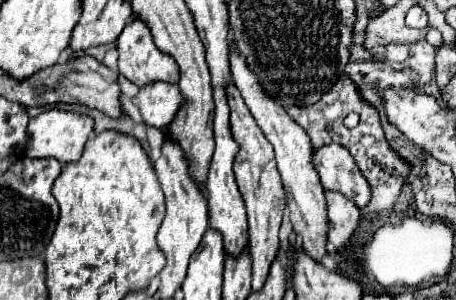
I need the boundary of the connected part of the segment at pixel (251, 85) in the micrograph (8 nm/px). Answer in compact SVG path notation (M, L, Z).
M230 50L230 70L232 70L234 84L240 90L240 94L244 98L246 106L250 108L254 120L258 122L258 126L264 132L264 136L268 138L268 142L274 146L276 164L278 164L278 172L280 172L282 182L284 182L294 232L298 236L302 236L302 248L306 250L306 254L310 254L310 258L320 262L326 256L328 214L326 214L324 188L320 184L318 170L314 170L314 162L312 162L314 146L312 146L308 134L288 116L288 112L282 110L282 106L278 102L274 102L272 98L268 98L264 94L264 90L258 84L258 78L248 70L246 60L236 50Z

